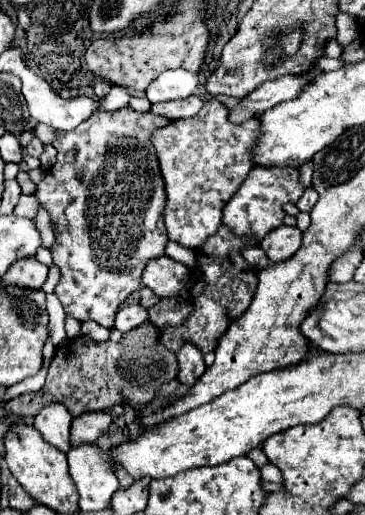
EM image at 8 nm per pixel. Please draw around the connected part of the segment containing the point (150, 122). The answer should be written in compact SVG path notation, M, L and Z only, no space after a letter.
M125 106L115 112L99 110L75 130L57 132L57 140L53 142L57 148L57 162L45 172L35 194L55 224L55 244L51 246L51 254L53 262L61 268L61 280L55 286L55 294L61 300L65 314L79 322L93 320L105 328L113 326L117 310L125 304L129 294L141 288L145 264L165 254L169 238L163 226L163 206L167 196L149 136L167 122L169 118L155 116L153 112L135 112Z

